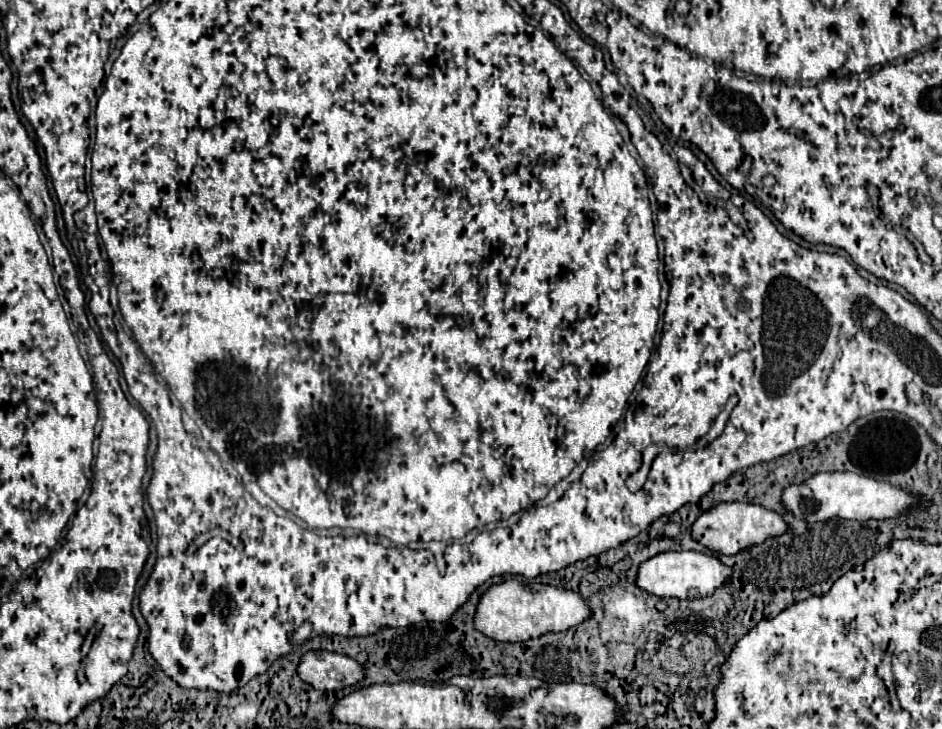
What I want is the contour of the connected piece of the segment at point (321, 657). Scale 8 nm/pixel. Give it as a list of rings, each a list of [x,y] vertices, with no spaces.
[[[310,651],[298,665],[304,683],[322,691],[340,691],[364,679],[364,667],[348,655],[330,651]]]

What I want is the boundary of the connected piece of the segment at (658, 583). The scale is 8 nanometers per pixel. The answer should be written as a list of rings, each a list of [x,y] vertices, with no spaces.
[[[672,551],[672,553],[660,553],[648,561],[644,561],[638,569],[636,585],[652,595],[670,599],[700,599],[710,597],[716,593],[718,587],[726,585],[732,579],[732,567],[718,561],[714,555],[698,553],[698,551]]]

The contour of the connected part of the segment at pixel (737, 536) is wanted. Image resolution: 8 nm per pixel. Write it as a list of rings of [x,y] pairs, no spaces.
[[[718,503],[710,511],[702,513],[692,525],[692,537],[708,547],[710,551],[722,555],[736,555],[740,549],[750,549],[752,545],[760,545],[768,537],[780,537],[788,529],[788,523],[780,517],[780,513],[770,511],[762,505],[754,503]]]

